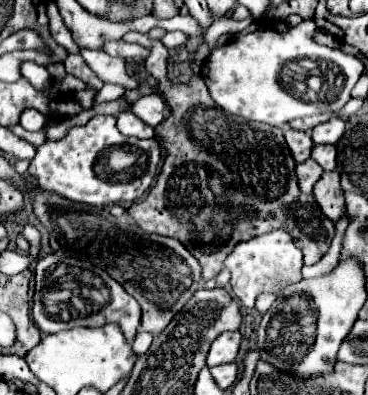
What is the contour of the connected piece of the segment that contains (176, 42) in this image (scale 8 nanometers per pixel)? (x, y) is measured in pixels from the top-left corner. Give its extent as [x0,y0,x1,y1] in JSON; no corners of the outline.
[160,31,186,51]

